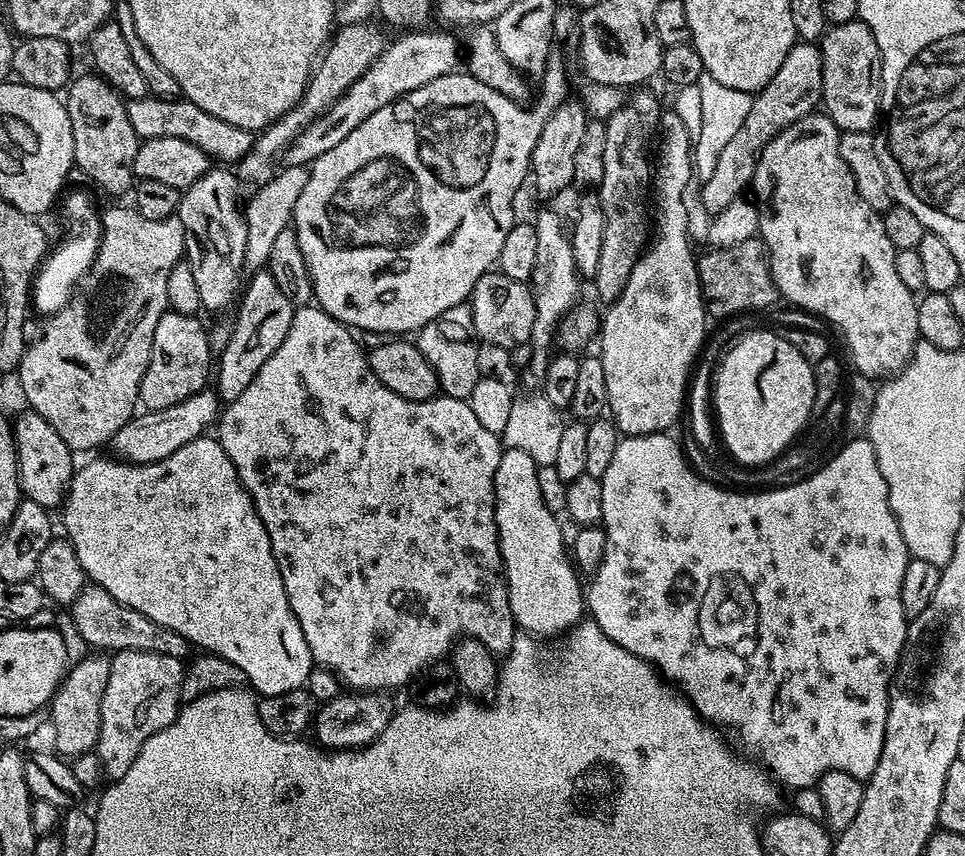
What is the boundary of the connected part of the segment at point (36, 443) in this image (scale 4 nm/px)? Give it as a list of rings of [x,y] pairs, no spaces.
[[[24,410],[14,420],[12,437],[16,440],[16,461],[20,471],[20,490],[27,499],[38,502],[38,506],[49,510],[59,509],[63,505],[68,488],[72,484],[74,471],[74,453],[58,438],[58,430],[46,422],[37,412]]]

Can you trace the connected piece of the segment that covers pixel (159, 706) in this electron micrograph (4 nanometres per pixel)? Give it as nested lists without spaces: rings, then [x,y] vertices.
[[[138,650],[117,652],[111,657],[109,681],[101,702],[101,732],[95,746],[100,771],[109,781],[116,781],[134,766],[146,738],[166,730],[182,707],[180,687],[185,665],[166,654]]]

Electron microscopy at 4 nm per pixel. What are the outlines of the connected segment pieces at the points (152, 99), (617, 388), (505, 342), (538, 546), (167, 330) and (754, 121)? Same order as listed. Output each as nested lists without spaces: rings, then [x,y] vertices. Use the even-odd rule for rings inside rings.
[[[147,95],[143,100],[127,101],[130,126],[134,126],[141,140],[150,138],[182,138],[186,142],[194,142],[207,154],[209,161],[219,162],[224,166],[235,165],[252,148],[253,133],[242,126],[230,126],[230,122],[222,122],[222,118],[214,118],[214,114],[206,114],[194,102],[177,98],[162,100],[158,96]]]
[[[665,111],[660,117],[659,131],[664,132],[664,141],[660,144],[660,153],[654,156],[654,208],[660,211],[654,224],[660,227],[654,239],[641,252],[640,260],[630,270],[630,278],[622,294],[603,309],[598,329],[600,349],[598,355],[602,370],[606,370],[607,411],[617,428],[624,436],[641,436],[651,432],[663,432],[671,429],[671,424],[679,416],[686,404],[686,389],[690,384],[690,373],[701,355],[706,343],[704,320],[706,309],[704,295],[700,289],[700,275],[696,269],[697,257],[692,257],[692,248],[688,245],[688,208],[684,205],[684,191],[688,183],[693,183],[692,150],[694,136],[684,125],[684,120],[676,112]]]
[[[498,270],[490,271],[475,283],[469,306],[473,312],[476,335],[483,343],[514,350],[516,346],[526,344],[531,339],[536,302],[527,283],[508,279]]]
[[[504,448],[498,462],[498,474],[494,474],[494,490],[496,491],[496,525],[498,526],[498,538],[500,539],[500,557],[504,563],[504,577],[508,580],[508,601],[510,602],[512,619],[516,621],[516,627],[521,633],[533,638],[541,638],[540,636],[563,637],[568,629],[575,628],[581,620],[585,619],[586,592],[582,584],[580,588],[582,580],[574,567],[573,561],[570,559],[570,552],[566,547],[566,536],[564,540],[564,532],[560,529],[559,522],[556,521],[559,520],[557,513],[550,511],[546,506],[546,502],[542,502],[542,490],[538,487],[538,466],[530,458],[530,454],[526,454],[524,450],[518,450],[517,448]]]
[[[171,310],[158,318],[158,326],[154,326],[154,342],[150,350],[150,366],[146,366],[146,374],[140,383],[139,403],[147,410],[166,410],[166,406],[175,406],[194,394],[205,391],[209,387],[210,377],[214,372],[214,353],[212,343],[208,340],[209,329],[204,328],[199,315],[187,316]]]
[[[797,42],[790,50],[786,62],[778,66],[778,74],[774,74],[765,88],[753,95],[750,114],[746,114],[742,126],[738,126],[738,134],[734,134],[722,154],[718,154],[714,174],[710,174],[710,178],[699,185],[700,204],[708,214],[726,210],[730,202],[741,199],[752,183],[756,163],[760,161],[760,152],[768,145],[768,141],[773,140],[788,125],[798,122],[804,116],[813,115],[821,107],[823,99],[819,47],[812,42]]]

